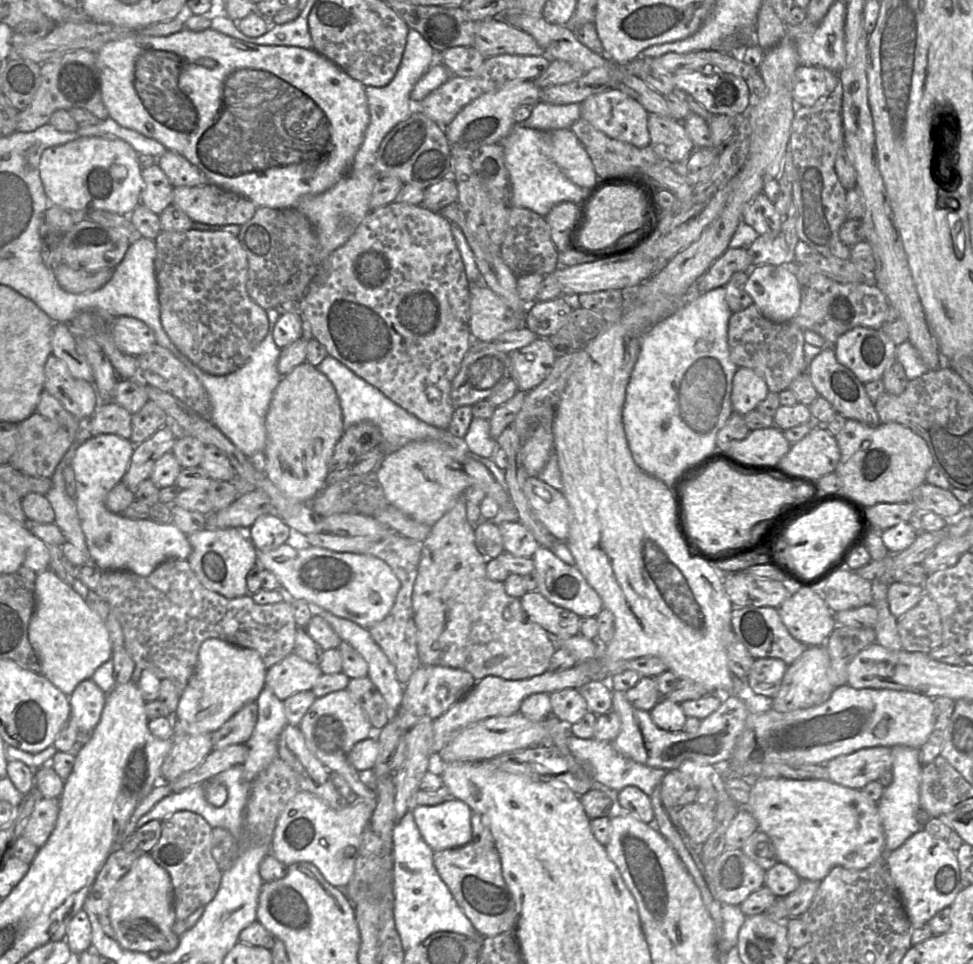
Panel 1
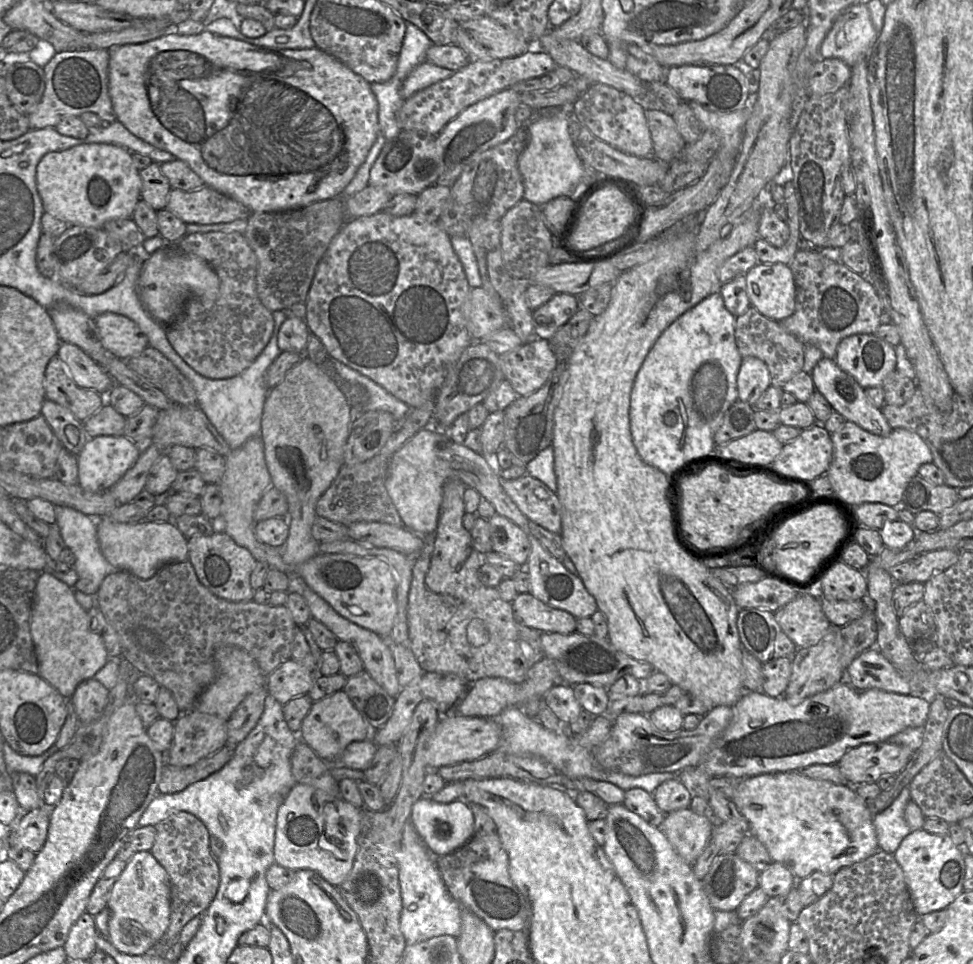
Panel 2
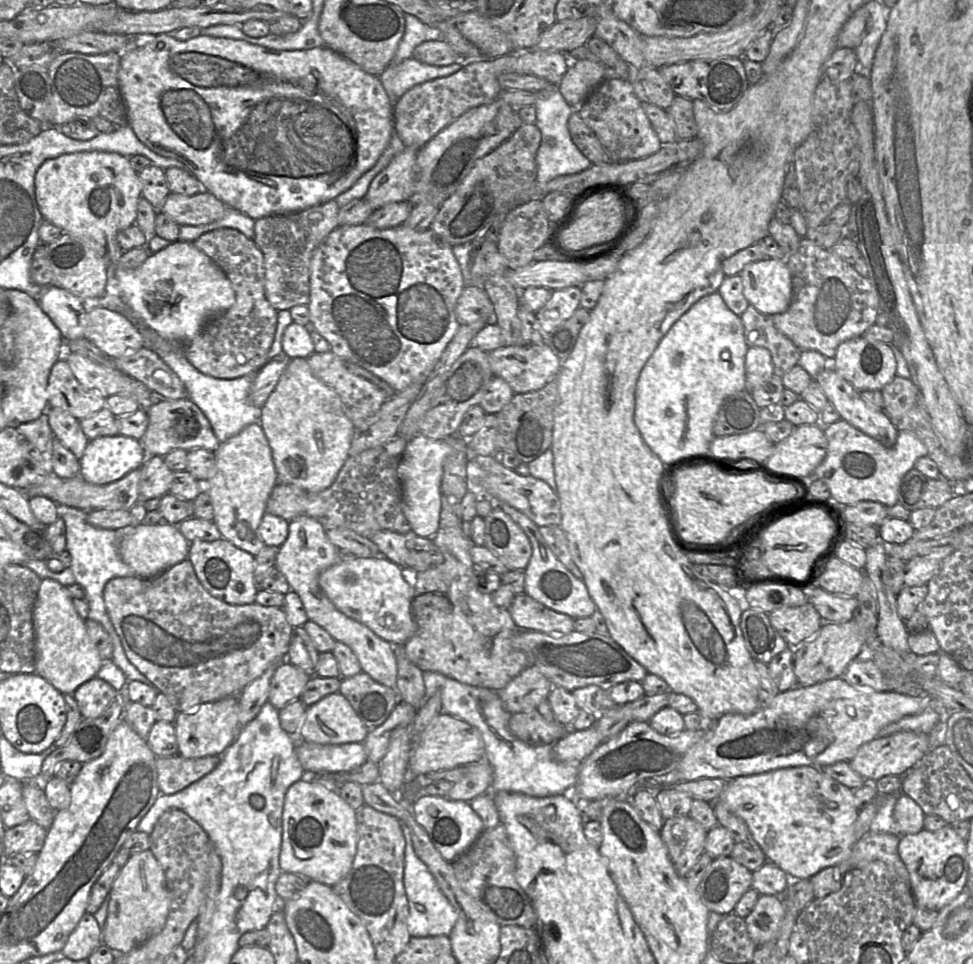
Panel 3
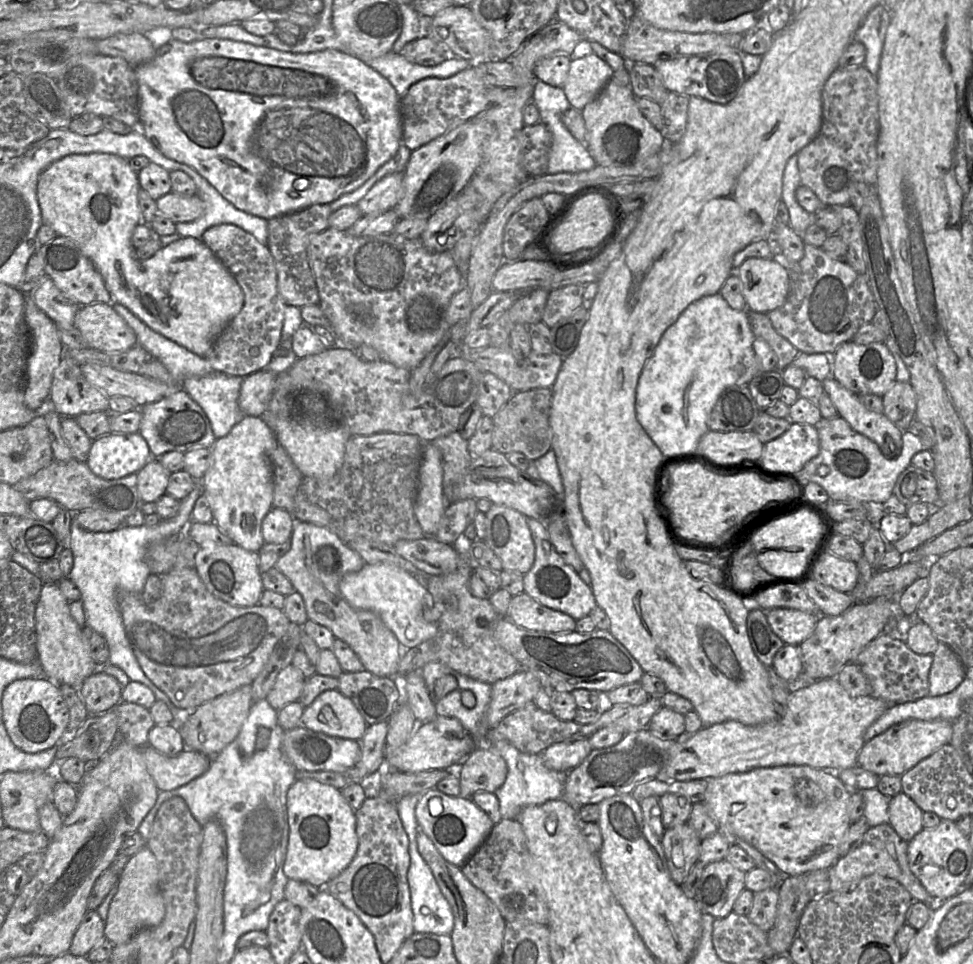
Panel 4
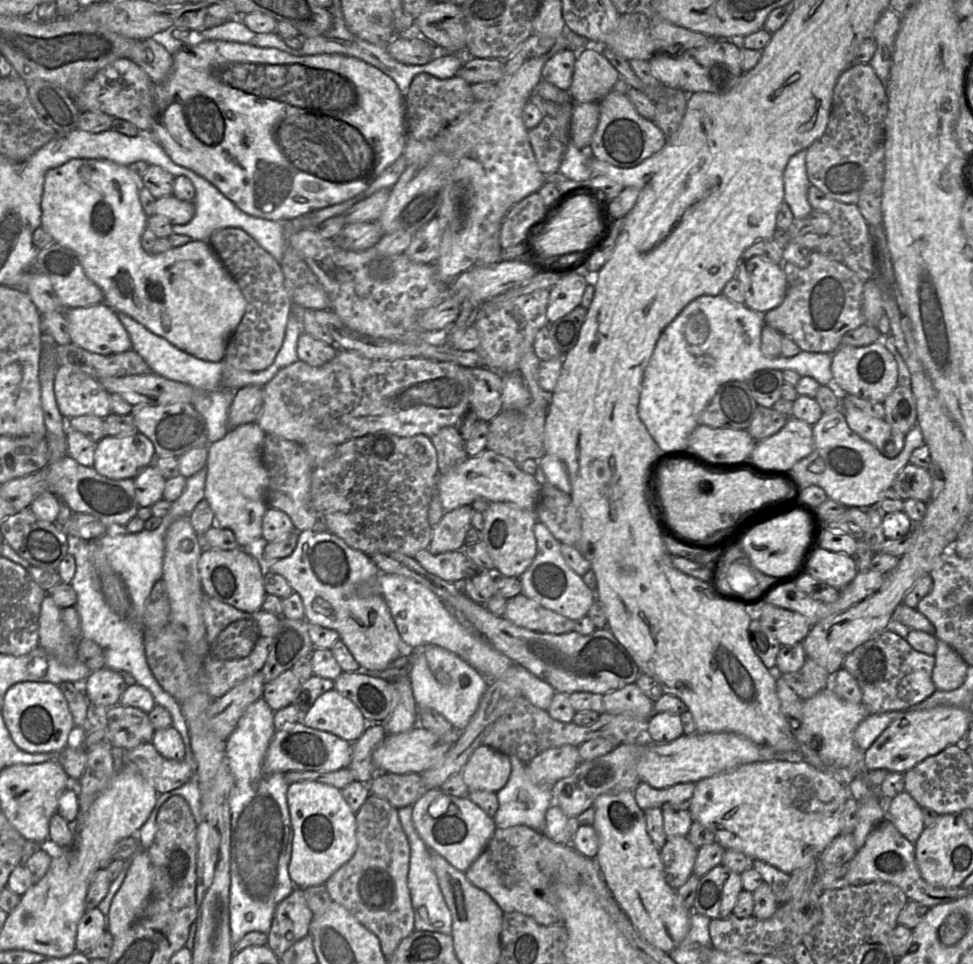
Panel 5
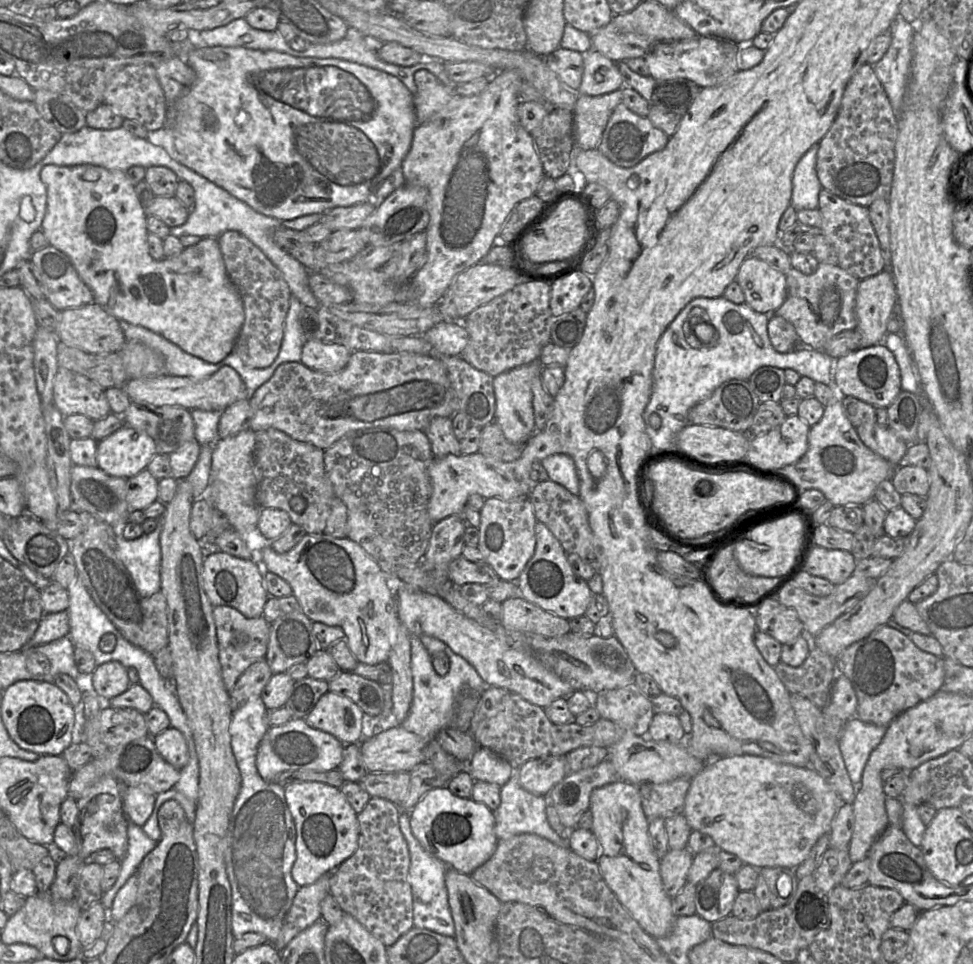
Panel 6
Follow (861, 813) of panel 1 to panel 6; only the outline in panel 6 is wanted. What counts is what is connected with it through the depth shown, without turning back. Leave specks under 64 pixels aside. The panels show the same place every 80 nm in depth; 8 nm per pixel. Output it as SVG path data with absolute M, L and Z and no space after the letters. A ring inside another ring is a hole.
M735 755L724 756L708 761L705 767L696 776L690 779L690 787L685 798L683 815L692 830L697 830L709 835L714 840L715 846L719 850L735 854L746 865L751 865L757 869L763 867L795 869L806 860L817 840L822 835L830 833L832 821L841 803L841 799L834 789L812 767L797 767L778 763L761 756Z

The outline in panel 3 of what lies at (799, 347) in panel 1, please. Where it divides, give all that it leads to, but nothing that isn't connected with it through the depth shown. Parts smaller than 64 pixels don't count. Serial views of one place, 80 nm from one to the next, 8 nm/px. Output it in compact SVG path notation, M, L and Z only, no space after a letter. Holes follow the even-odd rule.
M750 305L740 316L748 347L763 347L771 353L773 374L783 377L798 364L801 349L774 325L772 316L759 312Z

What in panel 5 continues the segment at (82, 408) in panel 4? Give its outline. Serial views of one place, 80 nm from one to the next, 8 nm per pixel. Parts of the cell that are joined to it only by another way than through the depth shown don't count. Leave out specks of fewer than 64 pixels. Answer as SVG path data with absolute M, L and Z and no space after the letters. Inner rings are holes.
M58 367L54 394L58 409L66 420L81 415L94 415L104 419L112 412L110 393L99 380L79 367Z

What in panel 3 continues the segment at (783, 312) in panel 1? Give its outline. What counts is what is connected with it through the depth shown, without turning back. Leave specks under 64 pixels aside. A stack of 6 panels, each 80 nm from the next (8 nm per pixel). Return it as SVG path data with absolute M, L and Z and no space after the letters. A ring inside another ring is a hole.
M765 258L751 262L744 266L739 275L744 297L759 312L773 316L788 309L792 281L786 260Z

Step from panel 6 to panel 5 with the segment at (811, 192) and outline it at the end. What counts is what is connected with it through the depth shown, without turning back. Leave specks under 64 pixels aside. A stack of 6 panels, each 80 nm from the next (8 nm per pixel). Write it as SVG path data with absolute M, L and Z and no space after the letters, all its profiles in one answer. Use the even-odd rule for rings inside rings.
M806 150L794 154L783 173L784 201L793 213L796 223L803 222L813 210L807 193L810 182L806 171Z

